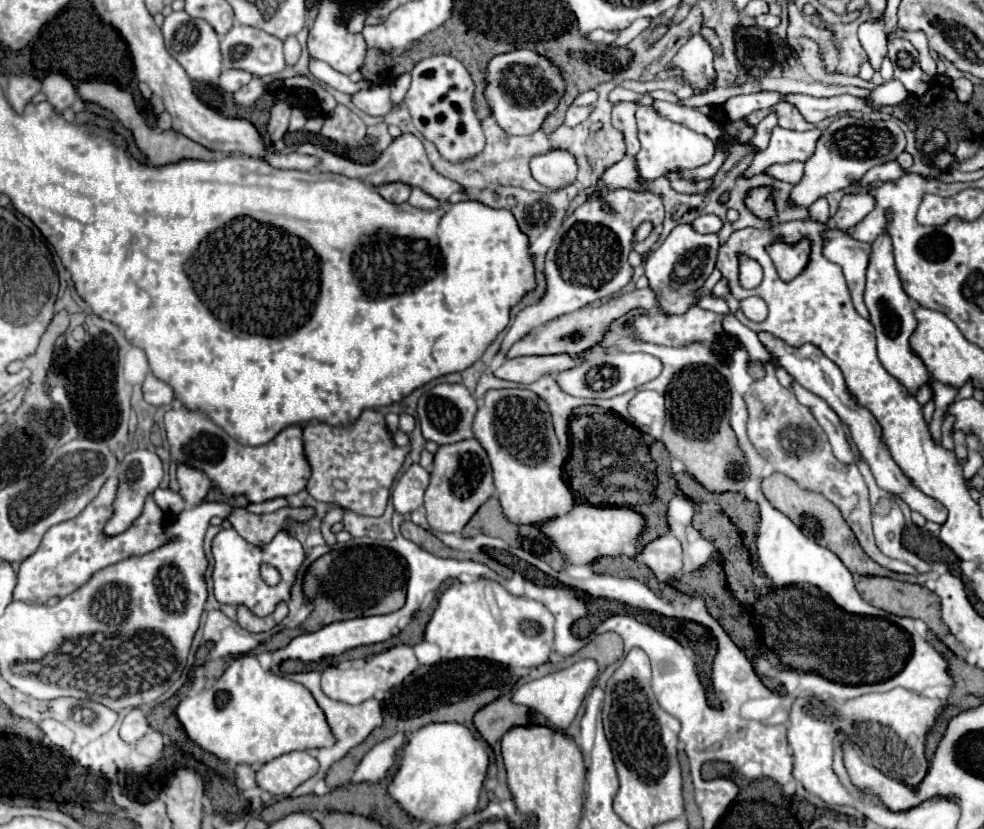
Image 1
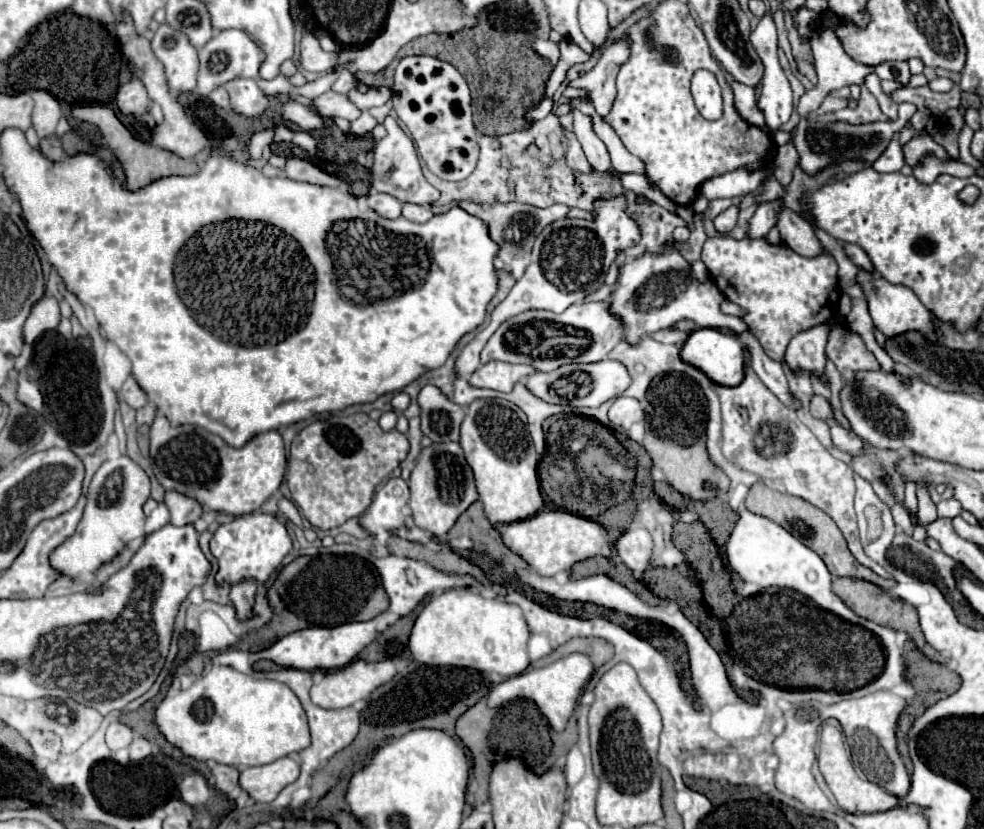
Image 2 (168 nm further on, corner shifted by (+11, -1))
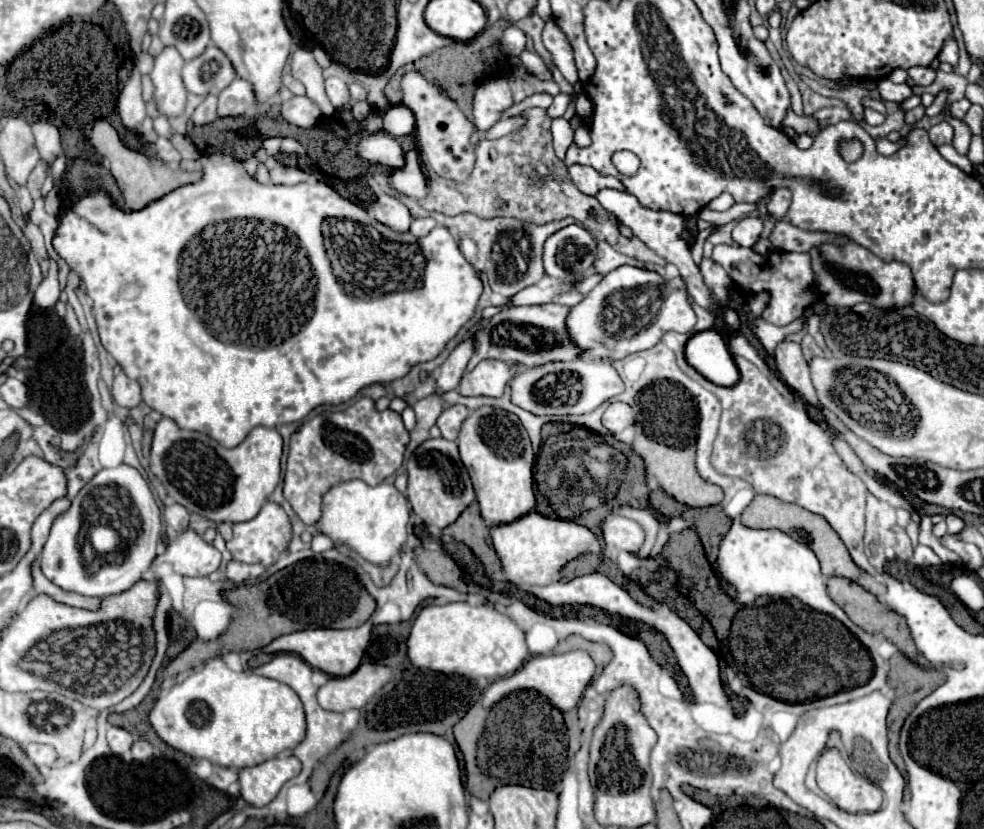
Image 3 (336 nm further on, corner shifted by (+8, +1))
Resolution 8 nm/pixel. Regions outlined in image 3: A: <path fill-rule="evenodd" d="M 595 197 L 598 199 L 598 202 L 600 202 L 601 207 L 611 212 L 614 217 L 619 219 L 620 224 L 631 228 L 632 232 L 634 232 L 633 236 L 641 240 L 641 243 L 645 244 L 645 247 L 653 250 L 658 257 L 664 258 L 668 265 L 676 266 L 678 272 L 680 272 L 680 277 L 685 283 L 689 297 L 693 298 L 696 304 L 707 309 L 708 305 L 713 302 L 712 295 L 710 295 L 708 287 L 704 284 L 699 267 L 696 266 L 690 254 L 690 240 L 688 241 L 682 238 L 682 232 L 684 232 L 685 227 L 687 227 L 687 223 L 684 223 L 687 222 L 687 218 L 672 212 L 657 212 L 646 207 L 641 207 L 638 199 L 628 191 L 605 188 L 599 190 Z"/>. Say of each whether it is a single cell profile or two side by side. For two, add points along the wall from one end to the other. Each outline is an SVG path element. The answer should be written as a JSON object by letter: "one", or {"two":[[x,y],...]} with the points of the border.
{"A":"one"}

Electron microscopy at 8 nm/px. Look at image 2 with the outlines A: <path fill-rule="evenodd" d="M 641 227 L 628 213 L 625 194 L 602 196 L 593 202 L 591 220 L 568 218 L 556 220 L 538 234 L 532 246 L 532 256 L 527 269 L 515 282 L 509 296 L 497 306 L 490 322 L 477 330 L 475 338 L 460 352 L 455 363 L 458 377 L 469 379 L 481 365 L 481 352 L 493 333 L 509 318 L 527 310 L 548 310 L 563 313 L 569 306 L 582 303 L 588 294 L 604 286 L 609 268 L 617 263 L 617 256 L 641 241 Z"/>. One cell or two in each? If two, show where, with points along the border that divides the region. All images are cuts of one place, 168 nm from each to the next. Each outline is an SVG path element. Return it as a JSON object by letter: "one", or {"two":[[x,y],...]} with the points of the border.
{"A":"one"}

